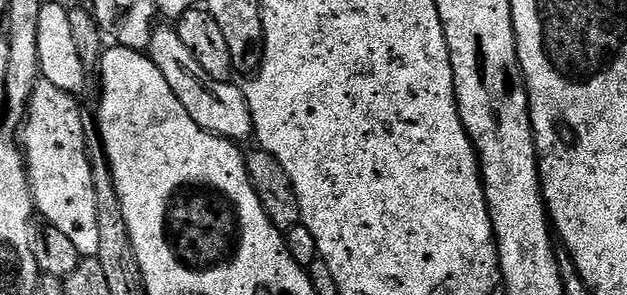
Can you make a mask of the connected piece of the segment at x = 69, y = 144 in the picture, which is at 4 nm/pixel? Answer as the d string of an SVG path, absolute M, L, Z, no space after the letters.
M46 82L36 84L32 99L28 103L28 114L23 124L22 150L28 168L28 184L32 190L32 201L47 226L58 229L78 249L81 257L95 257L98 253L98 213L94 209L94 177L88 160L88 147L84 143L86 120L76 104L77 96Z

